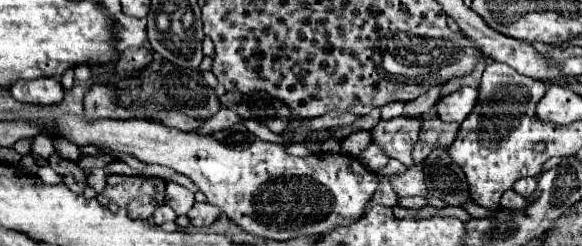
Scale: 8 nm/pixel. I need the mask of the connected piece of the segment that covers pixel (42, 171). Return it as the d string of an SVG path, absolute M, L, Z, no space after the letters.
M49 165L39 167L37 175L39 175L39 179L41 179L43 183L47 183L47 185L57 185L57 183L61 183L61 177L59 177L59 175L49 167Z

